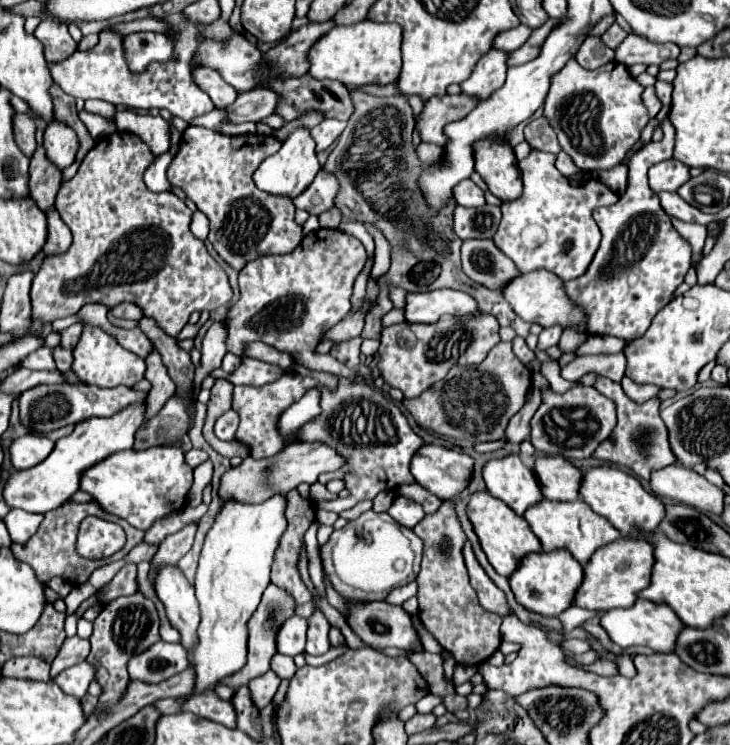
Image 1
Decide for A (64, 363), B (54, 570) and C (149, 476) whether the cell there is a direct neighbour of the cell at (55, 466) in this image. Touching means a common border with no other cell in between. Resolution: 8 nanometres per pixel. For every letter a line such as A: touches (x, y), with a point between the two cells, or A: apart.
A: apart
B: touches (56, 508)
C: touches (99, 461)

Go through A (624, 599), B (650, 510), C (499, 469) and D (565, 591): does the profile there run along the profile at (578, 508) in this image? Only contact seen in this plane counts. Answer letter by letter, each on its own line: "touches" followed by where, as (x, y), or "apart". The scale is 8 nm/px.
A: touches (602, 546)
B: touches (602, 516)
C: touches (532, 506)
D: touches (567, 552)

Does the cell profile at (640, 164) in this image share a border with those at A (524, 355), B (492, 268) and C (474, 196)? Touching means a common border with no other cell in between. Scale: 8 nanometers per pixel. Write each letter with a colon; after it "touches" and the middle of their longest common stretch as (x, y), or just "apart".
A: apart
B: apart
C: apart

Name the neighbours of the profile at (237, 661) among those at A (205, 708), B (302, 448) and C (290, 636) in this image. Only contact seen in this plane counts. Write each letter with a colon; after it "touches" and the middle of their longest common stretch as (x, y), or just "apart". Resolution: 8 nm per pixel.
A: touches (203, 691)
B: touches (254, 503)
C: apart

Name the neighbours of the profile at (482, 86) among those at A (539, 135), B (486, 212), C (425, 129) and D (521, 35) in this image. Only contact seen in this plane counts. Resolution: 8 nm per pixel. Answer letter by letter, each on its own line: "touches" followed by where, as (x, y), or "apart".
A: apart
B: apart
C: touches (469, 96)
D: touches (500, 49)

